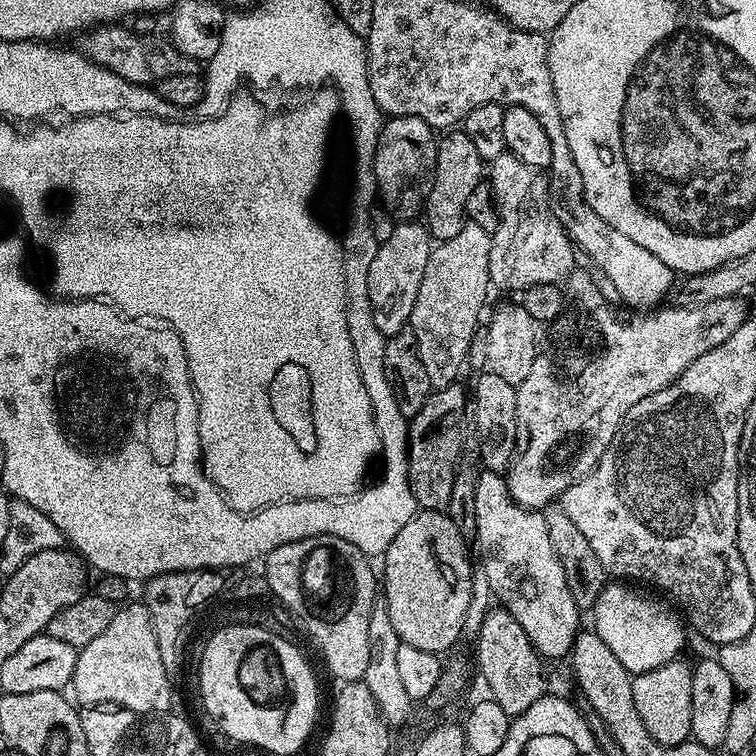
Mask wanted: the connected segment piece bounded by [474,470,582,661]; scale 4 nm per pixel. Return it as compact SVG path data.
M487 470L481 471L478 486L474 490L474 512L474 543L480 547L478 560L486 566L495 599L506 611L514 614L514 618L518 618L518 626L526 630L526 638L530 638L541 657L549 661L560 660L563 656L565 659L572 651L577 634L582 630L582 609L574 602L570 586L566 586L566 570L562 570L562 562L558 562L558 554L554 545L550 543L550 533L546 531L546 518L539 511L516 504L508 489L507 479L501 473Z

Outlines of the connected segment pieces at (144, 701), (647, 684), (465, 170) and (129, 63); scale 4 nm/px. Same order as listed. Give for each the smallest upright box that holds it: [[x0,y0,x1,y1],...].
[[70,602,172,714],[633,658,694,746],[423,130,486,241],[78,23,201,86]]

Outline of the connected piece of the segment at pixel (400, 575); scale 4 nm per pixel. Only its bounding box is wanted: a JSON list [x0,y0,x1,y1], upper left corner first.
[382,510,472,654]

